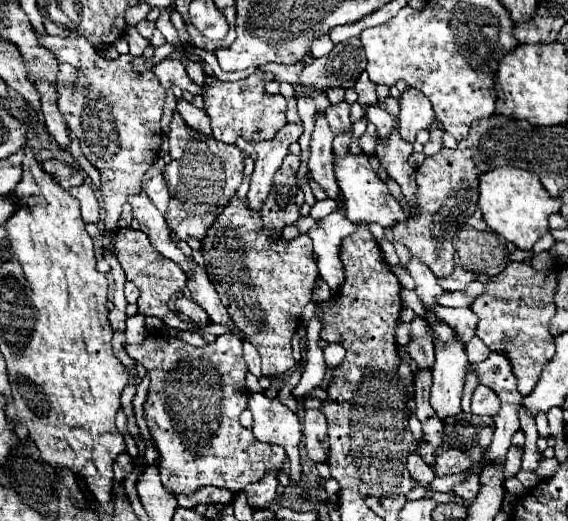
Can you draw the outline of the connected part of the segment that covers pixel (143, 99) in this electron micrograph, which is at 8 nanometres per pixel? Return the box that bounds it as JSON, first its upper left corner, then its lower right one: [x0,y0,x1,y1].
[38,35,174,255]

